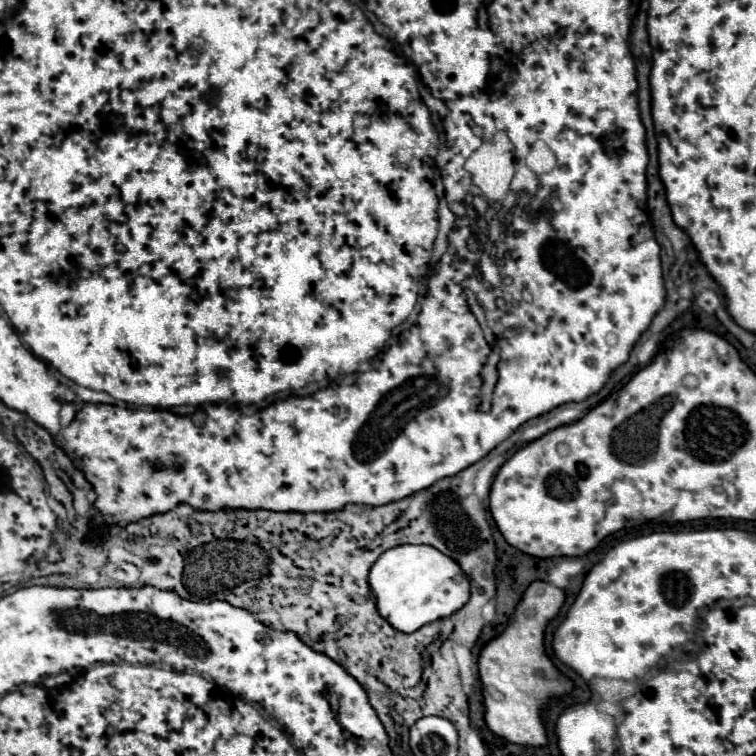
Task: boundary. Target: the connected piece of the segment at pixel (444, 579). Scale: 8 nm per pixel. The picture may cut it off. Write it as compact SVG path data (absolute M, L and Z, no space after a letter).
M398 545L388 549L370 567L368 585L378 613L402 633L412 633L436 619L450 617L470 597L470 583L458 563L430 545Z

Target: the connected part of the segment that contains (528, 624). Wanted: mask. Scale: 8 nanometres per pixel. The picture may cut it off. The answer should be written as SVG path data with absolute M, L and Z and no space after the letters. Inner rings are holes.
M532 581L518 601L514 613L510 615L504 631L490 639L478 655L478 675L482 683L486 725L498 737L510 743L532 747L544 745L546 733L540 721L540 707L546 705L546 699L572 691L572 681L552 665L552 661L544 655L542 645L544 627L558 613L562 603L562 589L546 581Z

